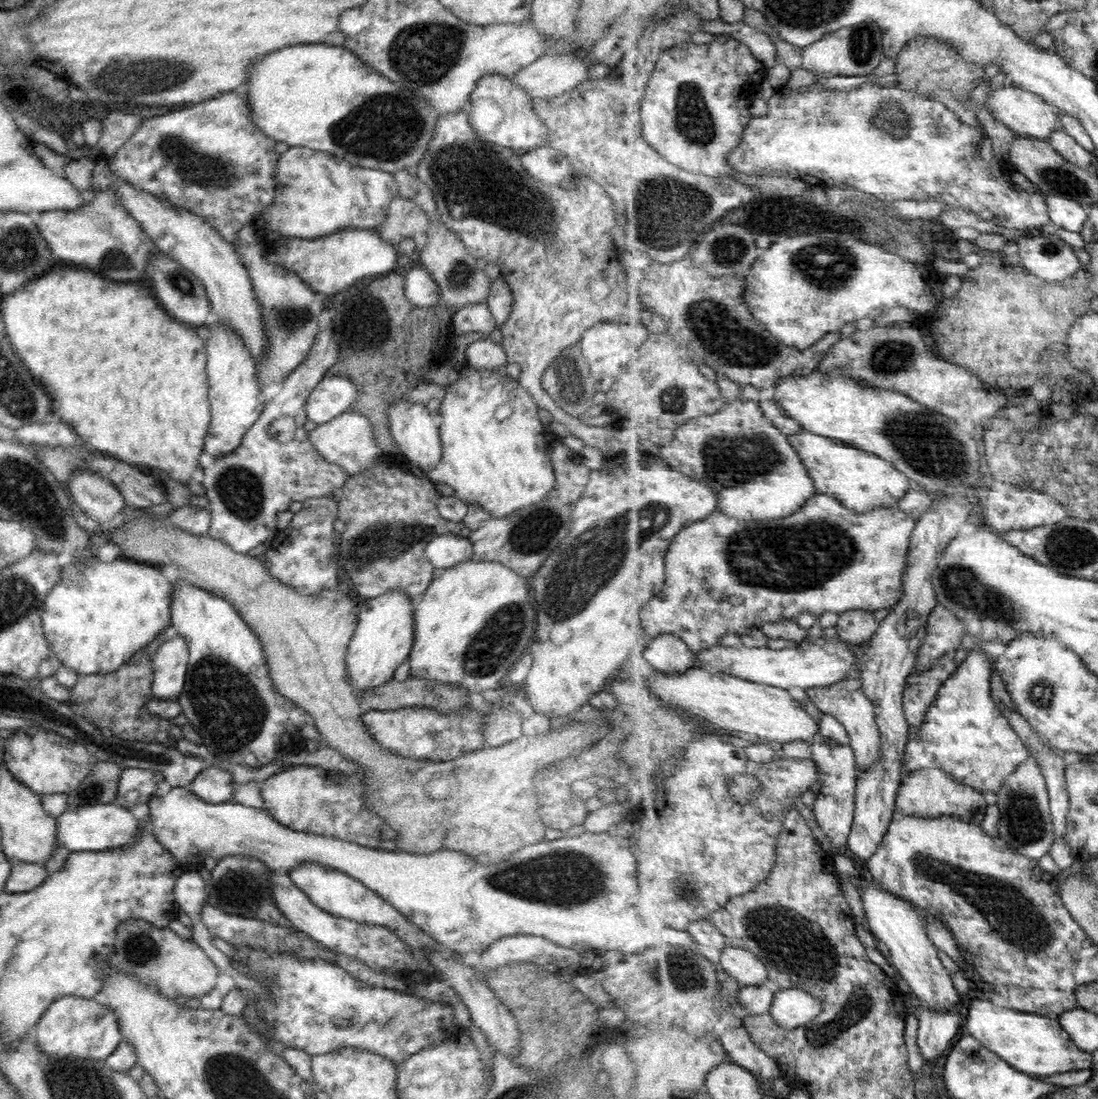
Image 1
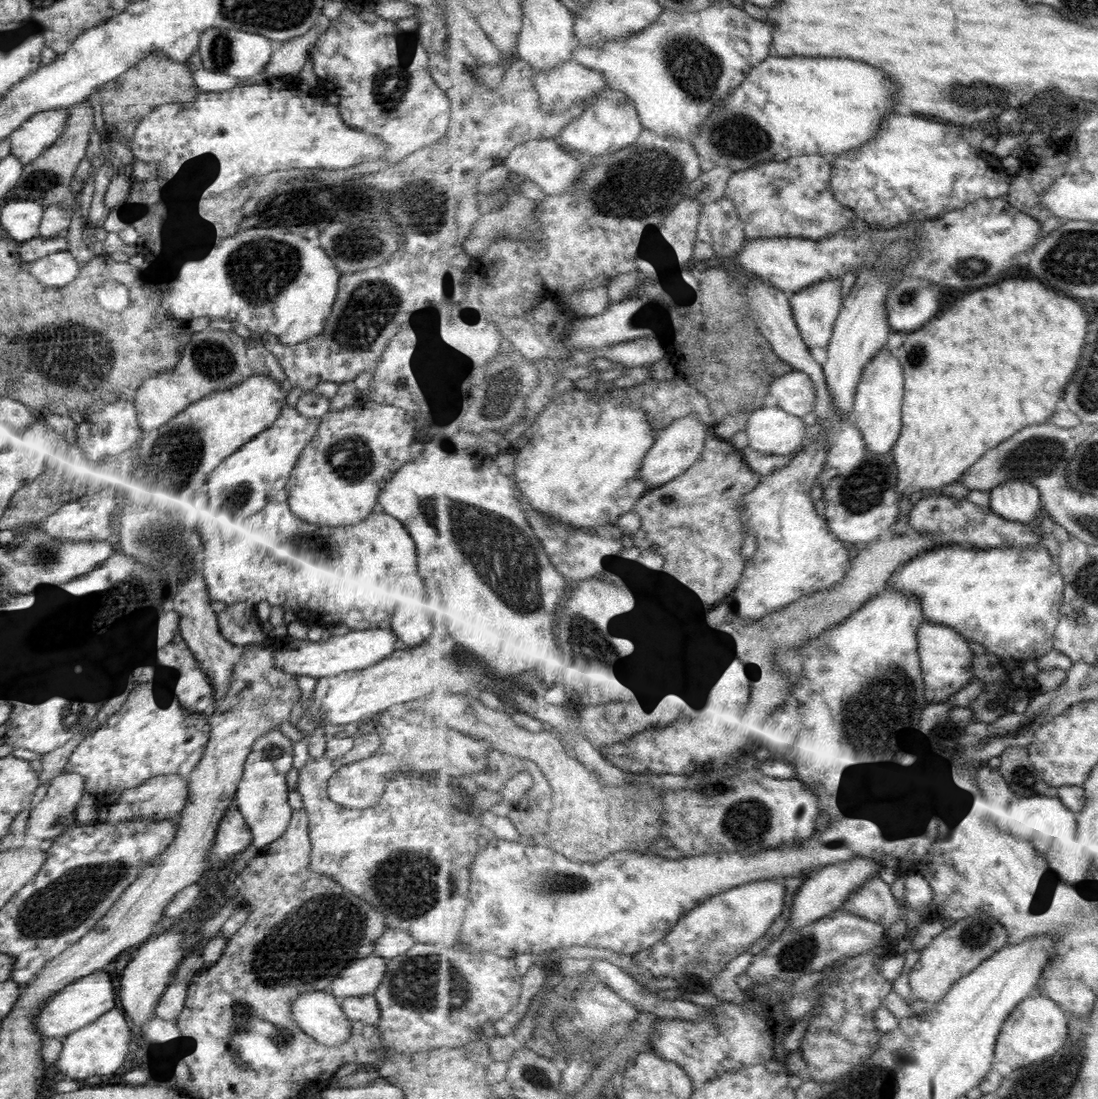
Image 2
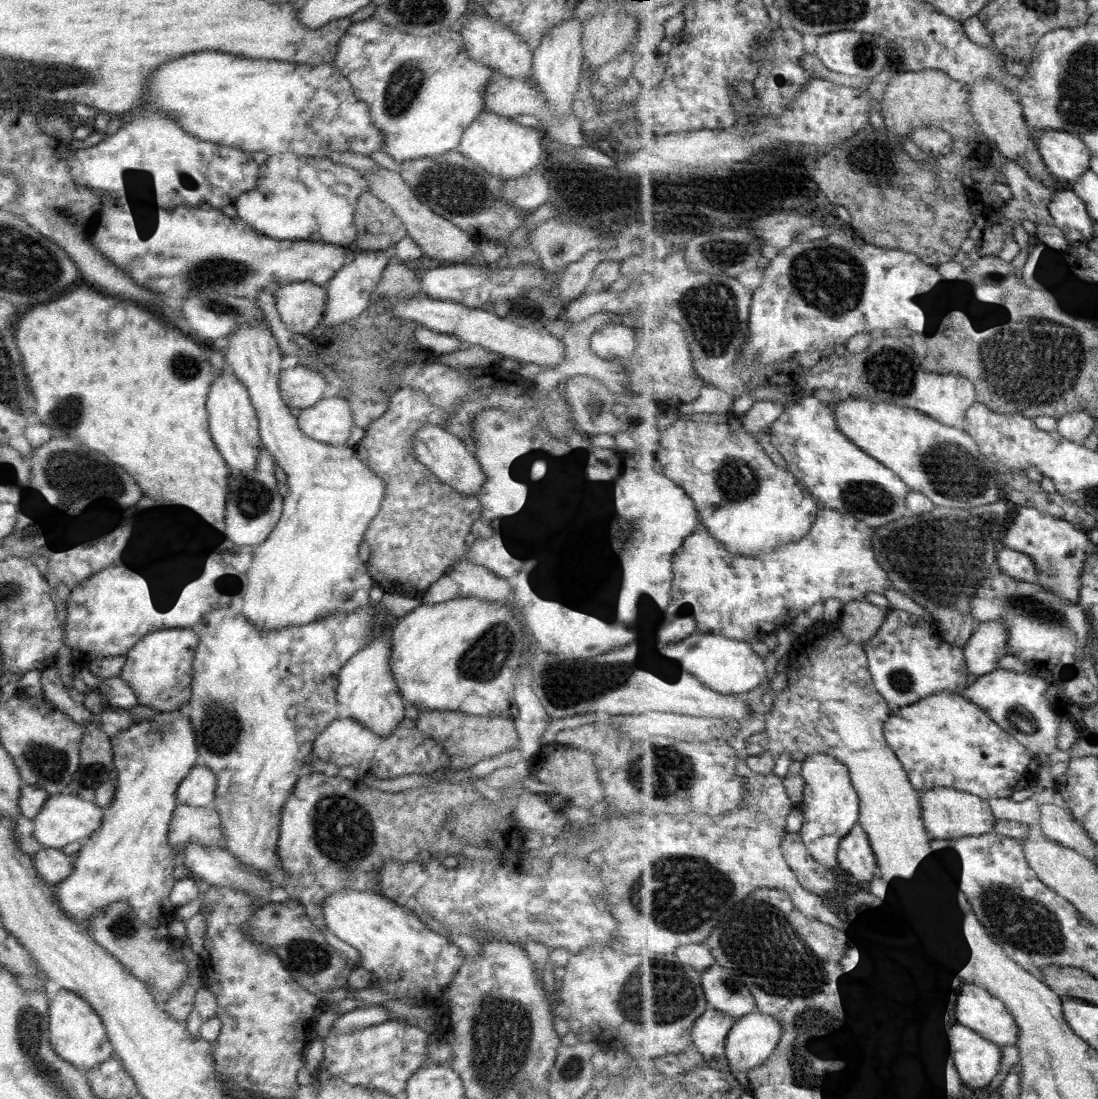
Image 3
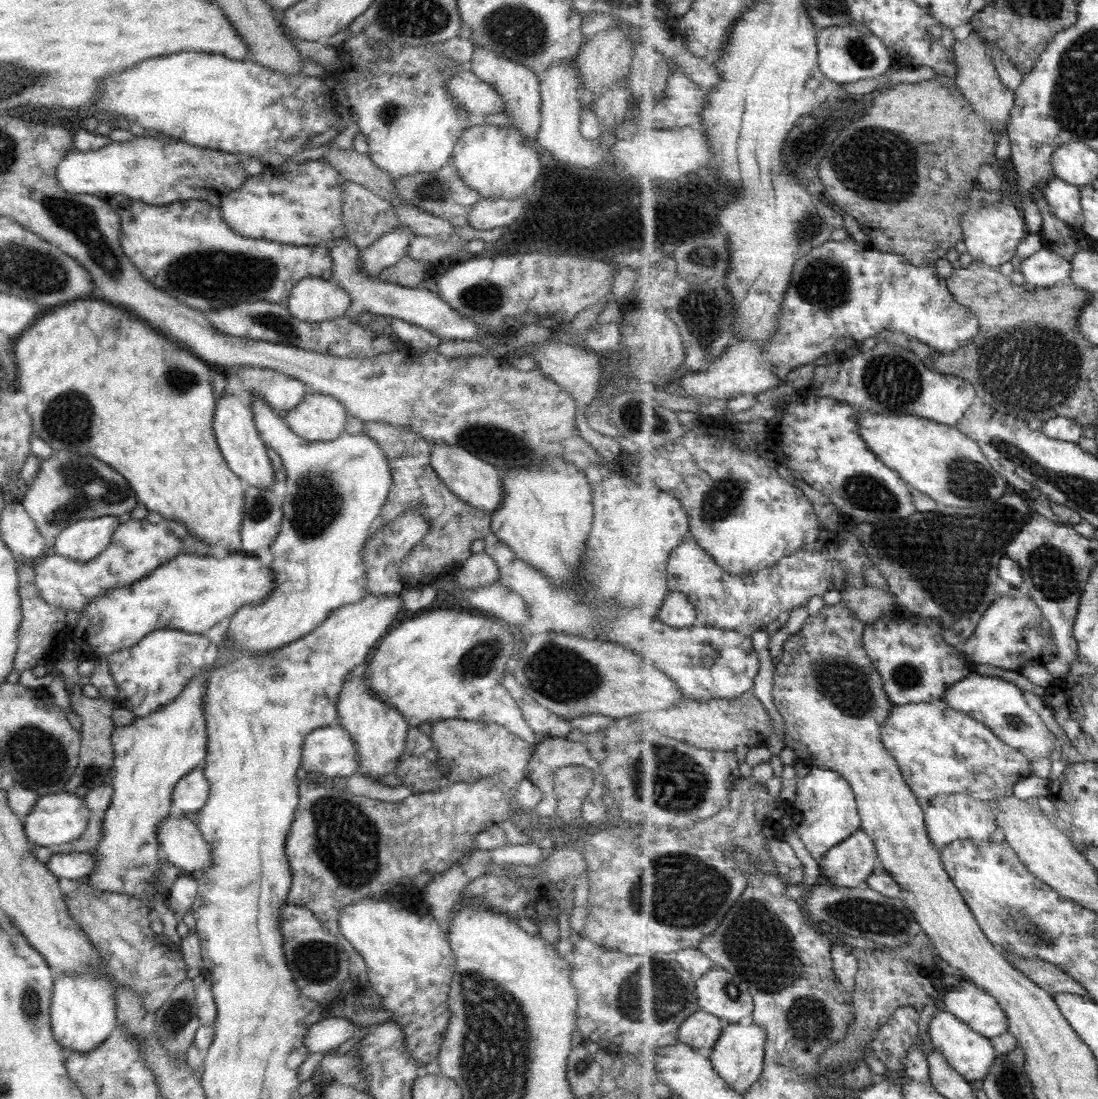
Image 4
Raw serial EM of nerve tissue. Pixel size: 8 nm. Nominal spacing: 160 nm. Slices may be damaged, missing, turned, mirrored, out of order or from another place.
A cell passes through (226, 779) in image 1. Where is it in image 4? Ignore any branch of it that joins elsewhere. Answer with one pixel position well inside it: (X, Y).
(189, 794)

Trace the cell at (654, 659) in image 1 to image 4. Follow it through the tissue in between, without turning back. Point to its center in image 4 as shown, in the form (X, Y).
(678, 611)

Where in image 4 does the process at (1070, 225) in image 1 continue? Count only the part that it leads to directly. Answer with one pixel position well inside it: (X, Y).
(1065, 199)

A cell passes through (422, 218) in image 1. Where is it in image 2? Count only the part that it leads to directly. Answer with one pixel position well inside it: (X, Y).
(720, 224)

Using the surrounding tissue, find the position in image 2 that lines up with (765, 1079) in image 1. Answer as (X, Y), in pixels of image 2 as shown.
(335, 1080)

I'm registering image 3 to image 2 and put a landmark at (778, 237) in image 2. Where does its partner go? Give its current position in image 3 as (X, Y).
(326, 234)

